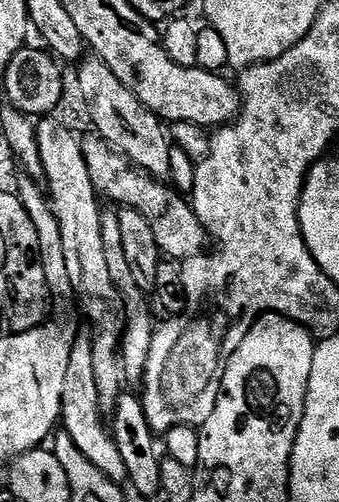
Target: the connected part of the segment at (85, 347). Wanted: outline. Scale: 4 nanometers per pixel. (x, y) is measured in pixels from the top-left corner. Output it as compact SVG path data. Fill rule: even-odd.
M87 331L80 332L75 338L73 355L69 357L69 372L65 375L65 395L63 396L62 428L77 443L77 451L93 463L109 479L120 483L128 480L127 469L121 451L115 442L114 432L108 426L103 426L105 410L97 393L97 375L93 371L93 347L91 346L92 334Z

